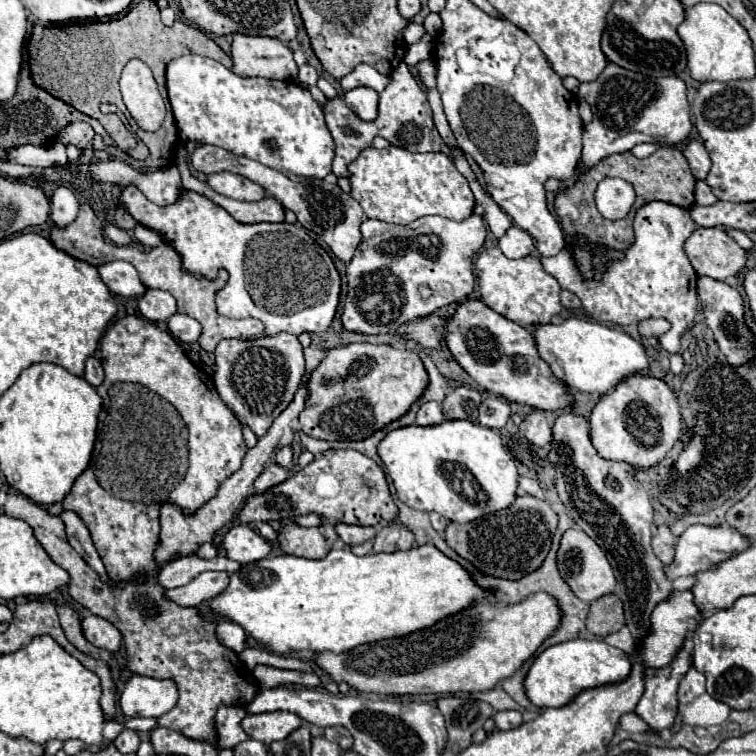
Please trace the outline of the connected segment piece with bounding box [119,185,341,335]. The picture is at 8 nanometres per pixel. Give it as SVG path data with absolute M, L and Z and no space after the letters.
M127 185L119 203L137 223L157 231L181 255L185 271L205 279L215 279L221 267L229 271L229 285L217 293L221 315L231 319L255 317L263 321L267 335L281 331L319 333L329 327L337 311L341 279L329 253L301 225L237 223L223 207L195 191L181 191L177 203L157 207L135 185Z

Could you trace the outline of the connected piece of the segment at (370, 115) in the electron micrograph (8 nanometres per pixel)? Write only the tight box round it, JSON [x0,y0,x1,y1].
[343,87,379,121]

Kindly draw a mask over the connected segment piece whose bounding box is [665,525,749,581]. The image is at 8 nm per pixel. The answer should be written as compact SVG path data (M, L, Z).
M691 525L677 541L677 549L675 549L675 559L671 565L665 567L665 575L667 579L675 581L677 577L689 577L689 575L697 575L699 571L707 571L711 567L715 567L717 563L731 559L733 555L737 555L737 551L745 551L749 547L749 541L739 535L735 529L731 527L707 527L707 525Z

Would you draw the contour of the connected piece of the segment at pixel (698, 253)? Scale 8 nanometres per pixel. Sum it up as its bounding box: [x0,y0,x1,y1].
[685,227,747,281]

